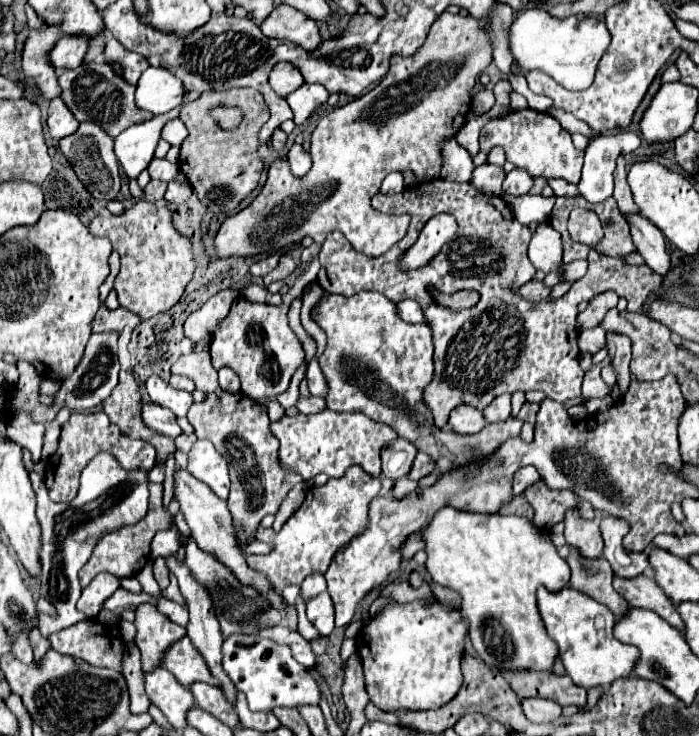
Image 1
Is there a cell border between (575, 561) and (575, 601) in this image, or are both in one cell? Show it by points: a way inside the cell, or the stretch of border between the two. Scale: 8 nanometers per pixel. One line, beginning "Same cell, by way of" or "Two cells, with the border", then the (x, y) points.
Two cells, with the border (570, 587), (578, 590), (578, 592), (587, 594), (590, 598), (606, 606), (610, 612), (615, 614), (615, 619)

